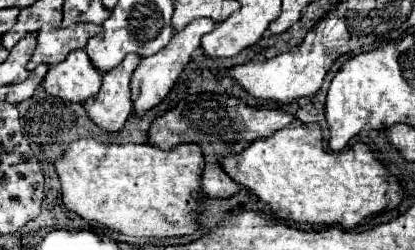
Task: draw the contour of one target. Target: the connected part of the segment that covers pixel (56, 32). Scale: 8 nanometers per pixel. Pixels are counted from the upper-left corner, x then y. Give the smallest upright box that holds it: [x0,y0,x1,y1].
[27,23,101,71]

